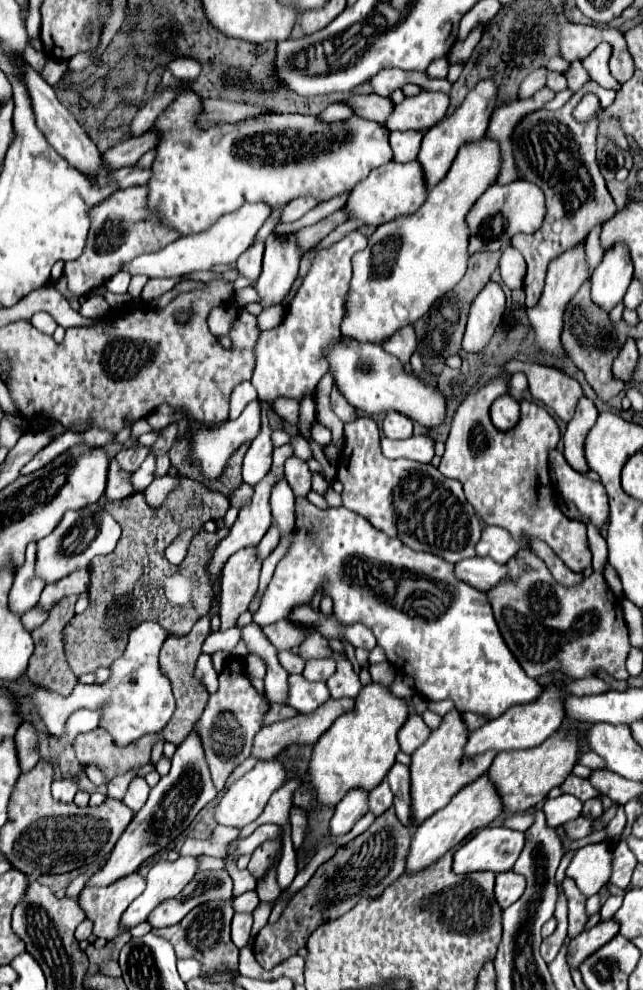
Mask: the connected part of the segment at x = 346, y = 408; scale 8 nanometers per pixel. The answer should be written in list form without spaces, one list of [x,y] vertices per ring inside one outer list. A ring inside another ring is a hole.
[[[333,386],[333,392],[331,392],[331,406],[333,406],[333,412],[341,418],[341,422],[351,422],[357,418],[355,408],[345,400],[345,396],[337,390],[337,386]]]

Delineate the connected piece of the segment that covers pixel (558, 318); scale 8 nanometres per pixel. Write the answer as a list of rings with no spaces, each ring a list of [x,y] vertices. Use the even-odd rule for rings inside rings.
[[[577,244],[571,250],[563,252],[561,256],[557,256],[547,270],[547,278],[545,278],[545,288],[543,294],[539,298],[539,302],[533,308],[527,308],[527,316],[535,328],[537,334],[537,346],[545,352],[551,352],[555,356],[565,356],[563,344],[561,344],[561,330],[563,330],[563,310],[567,306],[567,302],[573,298],[573,294],[581,288],[581,284],[589,278],[589,264],[587,264],[587,256],[585,256],[585,244]]]

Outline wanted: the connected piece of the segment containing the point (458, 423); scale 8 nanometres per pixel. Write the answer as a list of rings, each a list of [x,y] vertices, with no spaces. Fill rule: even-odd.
[[[495,376],[475,392],[469,392],[453,414],[451,432],[445,442],[439,472],[445,478],[459,480],[467,502],[487,526],[501,526],[527,546],[525,534],[549,544],[549,548],[575,572],[591,566],[591,550],[587,546],[587,528],[571,522],[555,504],[551,482],[543,484],[539,472],[549,468],[547,452],[559,442],[559,428],[543,406],[533,400],[521,402],[521,420],[507,432],[495,430],[489,418],[489,406],[507,392],[507,380]]]

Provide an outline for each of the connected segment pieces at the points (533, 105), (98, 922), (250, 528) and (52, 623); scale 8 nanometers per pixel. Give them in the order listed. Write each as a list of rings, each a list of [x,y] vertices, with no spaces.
[[[543,88],[531,98],[515,98],[511,102],[505,102],[495,108],[491,122],[489,122],[487,138],[495,138],[501,146],[501,154],[503,154],[503,170],[499,172],[497,184],[509,184],[519,178],[517,166],[515,166],[515,156],[513,156],[513,132],[515,132],[517,124],[527,114],[545,108],[545,104],[551,102],[553,98],[555,98],[555,92],[549,88]]]
[[[133,872],[133,874],[127,874],[119,880],[115,880],[109,886],[87,886],[87,888],[83,888],[77,904],[85,912],[85,918],[93,922],[93,936],[105,938],[105,940],[115,940],[117,936],[121,936],[125,932],[121,926],[121,914],[145,890],[145,887],[145,878],[139,872]]]
[[[287,444],[287,446],[275,448],[275,452],[273,452],[273,466],[271,466],[271,472],[269,472],[269,474],[267,474],[267,476],[265,476],[265,478],[263,478],[263,480],[253,488],[251,502],[249,502],[247,506],[243,506],[243,508],[241,508],[241,512],[239,512],[239,516],[237,516],[235,524],[231,526],[231,530],[229,530],[227,538],[219,542],[219,546],[217,546],[215,554],[213,554],[211,562],[209,562],[209,572],[211,572],[211,574],[213,574],[213,578],[215,578],[215,592],[217,592],[217,582],[219,582],[219,574],[221,574],[221,568],[223,568],[225,560],[227,560],[231,554],[235,554],[237,550],[241,550],[241,548],[247,548],[247,546],[259,544],[259,542],[261,542],[261,538],[265,536],[265,532],[269,530],[269,526],[271,526],[271,522],[273,522],[271,506],[269,506],[269,496],[271,496],[273,486],[275,486],[279,480],[283,480],[283,478],[285,478],[283,464],[285,464],[285,460],[287,460],[287,458],[291,458],[291,456],[293,456],[293,446],[289,446],[289,444]]]
[[[67,596],[63,600],[59,600],[53,610],[49,612],[49,618],[31,632],[33,636],[33,642],[35,642],[35,652],[29,660],[29,668],[27,668],[27,674],[31,678],[31,682],[35,682],[37,686],[43,686],[51,692],[57,692],[57,694],[71,694],[73,686],[79,682],[77,676],[73,674],[73,670],[69,668],[67,664],[67,658],[65,658],[65,650],[63,650],[63,628],[69,624],[69,620],[73,618],[73,606],[75,606],[75,600],[79,596]]]

